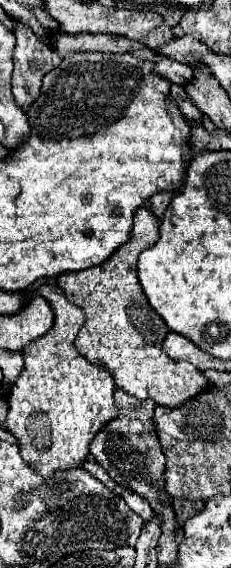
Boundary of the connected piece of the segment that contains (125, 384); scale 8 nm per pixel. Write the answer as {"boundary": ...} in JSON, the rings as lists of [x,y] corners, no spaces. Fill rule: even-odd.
{"boundary":[[[142,207],[134,215],[134,229],[130,239],[118,247],[116,253],[106,259],[106,263],[84,271],[62,273],[56,283],[64,291],[66,299],[78,305],[86,315],[86,323],[74,341],[78,353],[90,363],[104,367],[114,377],[116,387],[128,395],[140,401],[152,399],[156,405],[174,409],[192,399],[192,395],[196,397],[204,393],[204,389],[210,385],[204,373],[196,371],[192,363],[172,363],[172,359],[162,353],[160,343],[164,341],[168,329],[156,311],[148,307],[148,301],[140,291],[140,281],[136,281],[138,255],[152,247],[156,239],[158,219],[152,215],[152,211],[148,211],[148,207]]]}

